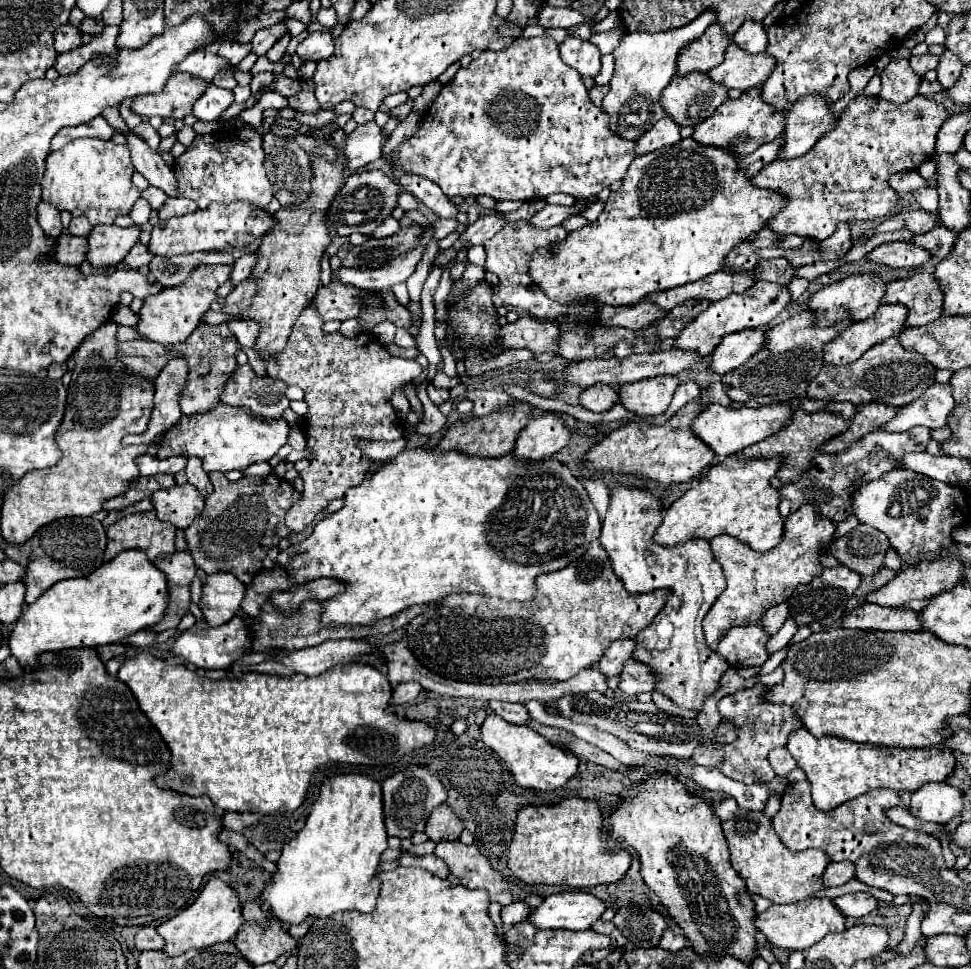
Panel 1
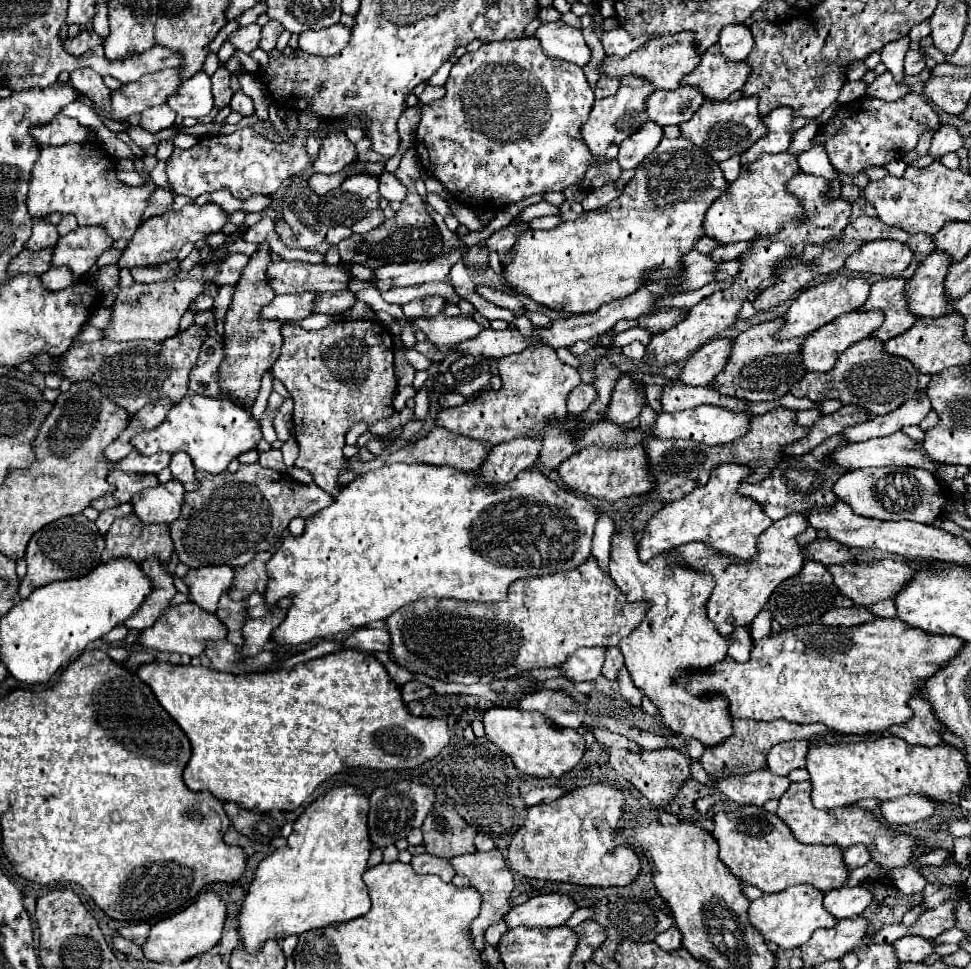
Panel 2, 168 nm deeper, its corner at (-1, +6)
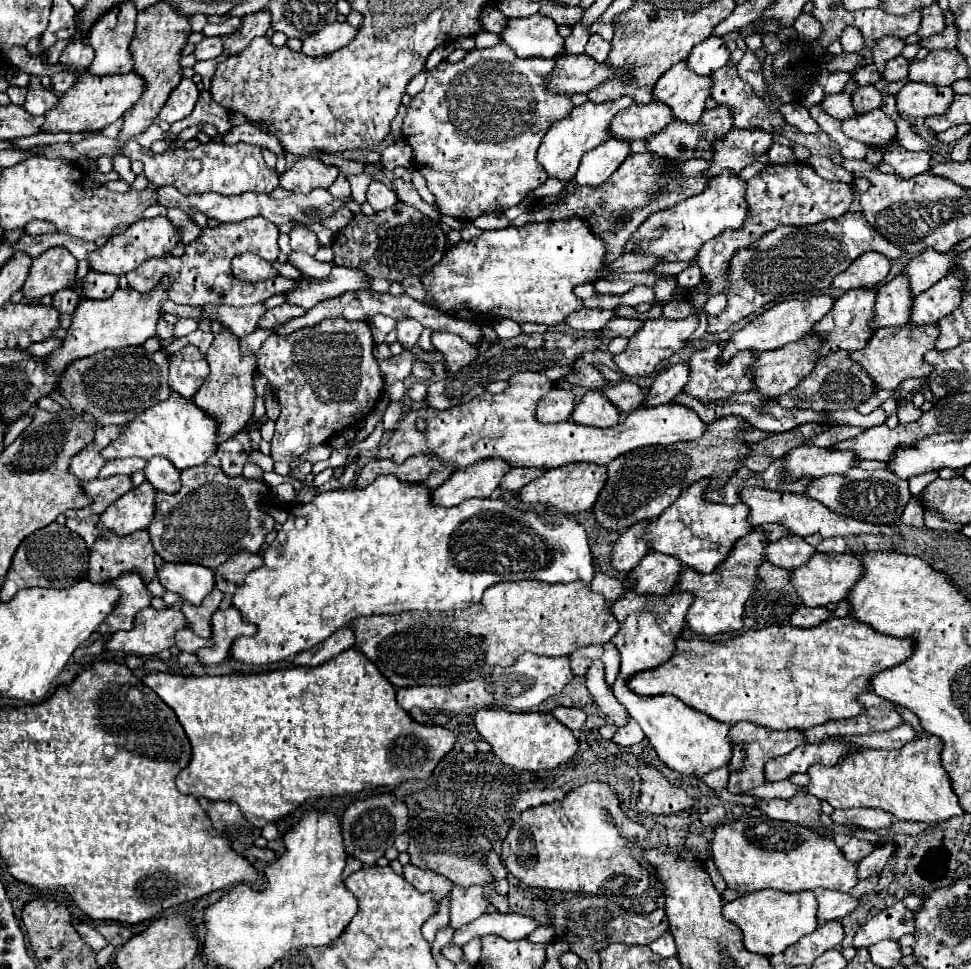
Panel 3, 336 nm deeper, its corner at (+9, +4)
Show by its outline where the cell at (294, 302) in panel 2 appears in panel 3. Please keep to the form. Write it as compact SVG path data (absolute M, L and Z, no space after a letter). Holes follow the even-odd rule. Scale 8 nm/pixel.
M255 303L249 307L215 307L215 305L203 305L203 311L207 319L217 317L221 323L225 323L237 337L245 337L253 333L261 321L261 317L269 311L265 303Z

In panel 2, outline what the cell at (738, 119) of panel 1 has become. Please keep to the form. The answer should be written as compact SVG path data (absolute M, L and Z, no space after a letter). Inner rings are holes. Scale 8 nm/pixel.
M741 97L733 103L727 103L727 101L707 103L705 101L687 123L679 125L679 131L683 139L689 139L693 145L705 149L715 161L725 161L731 155L747 151L759 137L767 133L763 119L757 111L757 97Z

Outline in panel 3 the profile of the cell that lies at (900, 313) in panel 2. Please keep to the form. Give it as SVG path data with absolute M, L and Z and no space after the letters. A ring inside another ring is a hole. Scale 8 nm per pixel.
M851 289L835 301L835 307L815 325L815 333L821 335L821 339L823 339L823 347L819 353L821 357L829 355L837 349L857 351L857 349L865 347L865 343L875 333L875 329L871 329L871 321L875 317L875 299L877 299L875 289Z

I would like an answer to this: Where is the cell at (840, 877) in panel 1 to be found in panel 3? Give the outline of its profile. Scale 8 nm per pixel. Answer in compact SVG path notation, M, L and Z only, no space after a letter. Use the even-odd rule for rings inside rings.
M855 837L847 839L847 843L841 847L845 859L851 861L851 863L859 863L859 861L861 861L863 857L867 857L873 849L875 849L873 843L869 843L869 841L861 841L861 839L855 839Z

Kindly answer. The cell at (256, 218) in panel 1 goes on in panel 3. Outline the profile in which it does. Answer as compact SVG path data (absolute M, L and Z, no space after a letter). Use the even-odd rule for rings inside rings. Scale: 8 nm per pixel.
M169 217L139 219L139 223L133 223L131 227L127 227L125 233L115 235L101 249L91 253L89 255L89 267L93 271L99 271L99 273L113 273L113 275L129 273L149 259L169 255L179 241L181 241L181 229Z

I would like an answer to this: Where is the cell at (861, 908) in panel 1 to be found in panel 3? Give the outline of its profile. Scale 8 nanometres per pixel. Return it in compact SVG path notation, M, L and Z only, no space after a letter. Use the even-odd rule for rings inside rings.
M815 889L813 893L815 893L817 903L819 903L819 911L817 911L819 923L827 923L827 921L833 921L833 919L843 919L859 903L853 895L841 893L841 891Z

